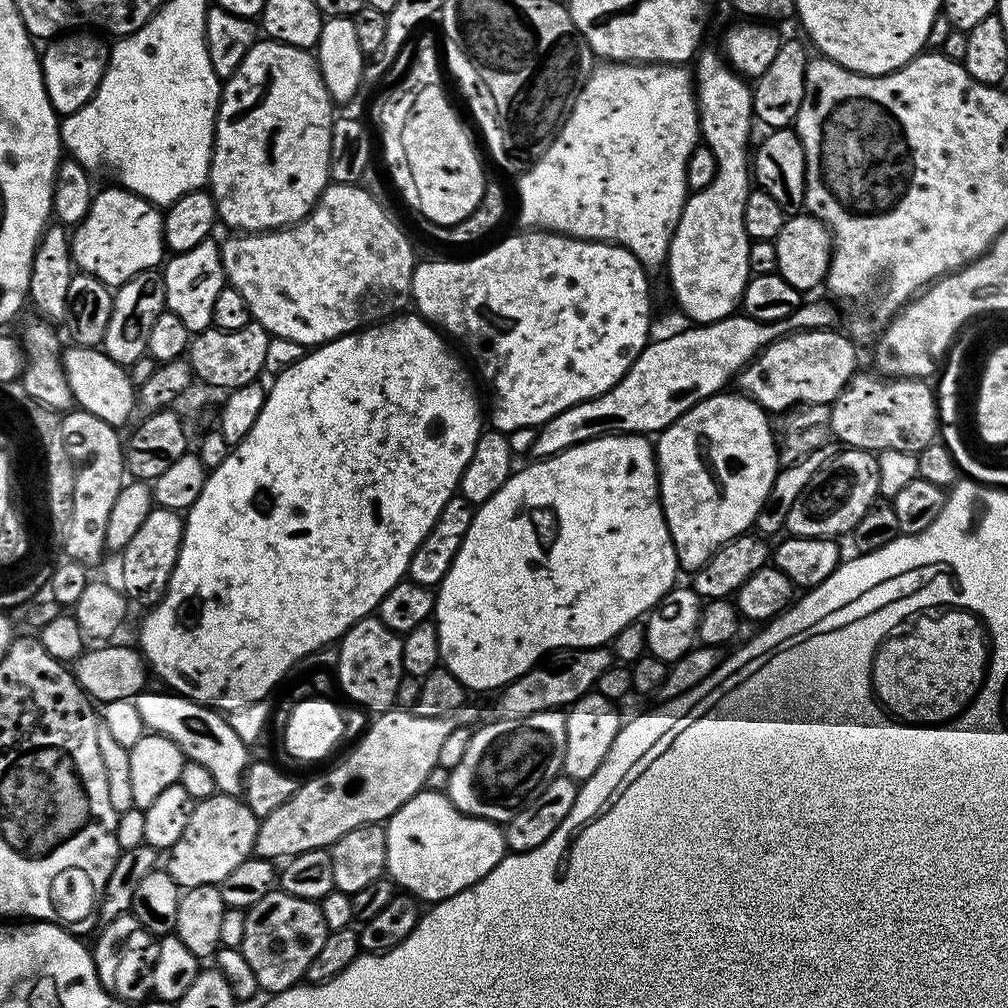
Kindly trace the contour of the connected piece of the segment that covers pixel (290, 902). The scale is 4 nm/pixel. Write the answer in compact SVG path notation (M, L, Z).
M270 890L258 903L247 909L246 934L240 943L240 951L244 953L246 962L250 962L250 970L254 970L257 989L265 993L284 992L287 988L297 987L307 977L310 962L318 958L318 950L326 942L329 928L323 917L320 904L315 900L294 898L294 894L286 894L279 890Z

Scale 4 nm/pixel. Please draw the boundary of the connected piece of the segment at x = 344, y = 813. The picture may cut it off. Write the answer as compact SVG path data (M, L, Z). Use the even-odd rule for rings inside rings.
M472 702L458 706L450 716L417 716L412 710L396 711L379 713L378 720L384 736L362 737L357 742L356 749L341 764L334 765L325 776L316 776L305 784L303 781L295 794L284 803L283 808L274 810L259 821L254 849L259 859L276 862L281 858L297 856L306 850L328 848L355 828L376 826L387 821L411 796L424 788L426 774L430 774L430 770L434 770L441 763L440 755L444 752L444 743L455 730L456 724L475 725L481 719L479 706Z

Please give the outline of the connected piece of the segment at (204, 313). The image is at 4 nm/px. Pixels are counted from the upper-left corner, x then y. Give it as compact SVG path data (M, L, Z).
M209 238L198 242L198 246L193 246L190 250L169 255L162 264L164 307L184 323L189 334L204 332L212 327L214 301L226 287L220 244L214 241Z

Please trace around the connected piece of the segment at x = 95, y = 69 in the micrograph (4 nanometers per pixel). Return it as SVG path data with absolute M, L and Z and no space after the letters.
M82 32L66 34L51 41L42 54L44 70L44 84L47 86L47 96L51 100L52 108L62 116L73 113L93 96L101 82L105 66L108 64L109 47L97 35Z

